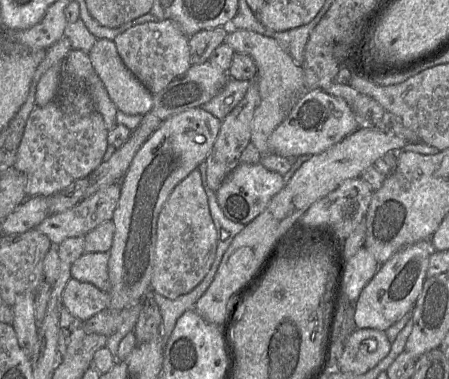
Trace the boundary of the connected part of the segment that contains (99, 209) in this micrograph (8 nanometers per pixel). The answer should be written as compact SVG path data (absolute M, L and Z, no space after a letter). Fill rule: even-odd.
M121 181L106 185L75 207L46 217L37 226L56 247L67 238L85 236L96 226L111 220L121 191Z

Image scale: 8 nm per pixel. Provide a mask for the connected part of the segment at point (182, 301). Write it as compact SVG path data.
M219 264L215 265L217 265L215 269L209 269L203 280L194 289L184 295L175 299L169 299L159 293L153 293L154 300L159 307L162 317L162 337L164 347L174 329L177 319L188 309L194 308L196 301L211 284L219 267Z

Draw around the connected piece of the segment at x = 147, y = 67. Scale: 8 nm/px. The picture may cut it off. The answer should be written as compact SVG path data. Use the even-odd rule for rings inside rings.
M169 19L136 24L113 41L125 66L152 94L160 92L192 65L189 37Z

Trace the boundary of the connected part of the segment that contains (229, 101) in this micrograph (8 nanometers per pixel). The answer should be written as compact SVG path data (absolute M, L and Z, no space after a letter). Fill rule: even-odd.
M229 79L220 92L201 107L219 120L223 120L242 100L250 84L248 80Z

